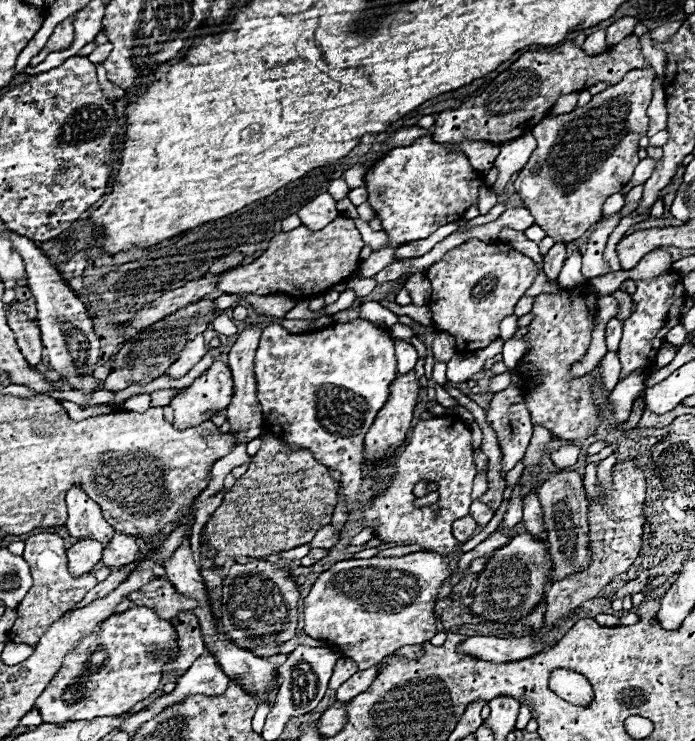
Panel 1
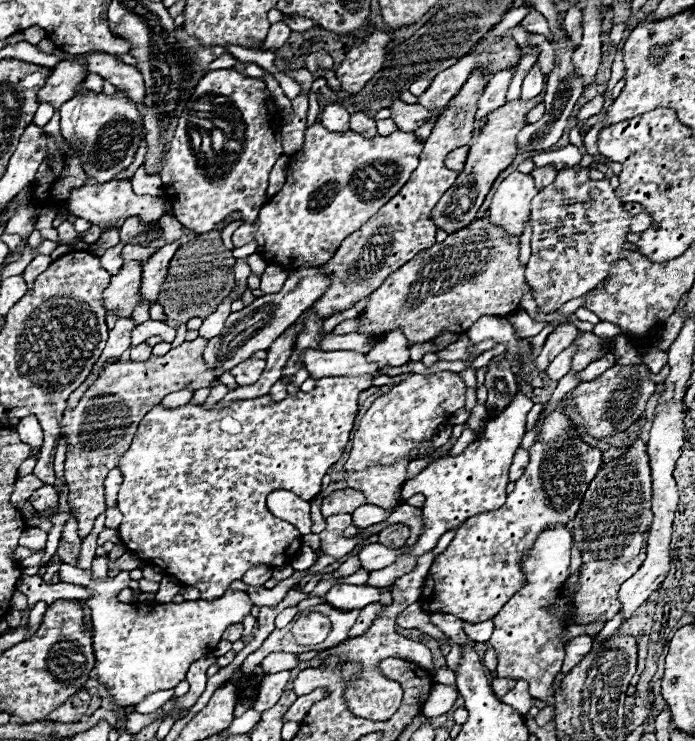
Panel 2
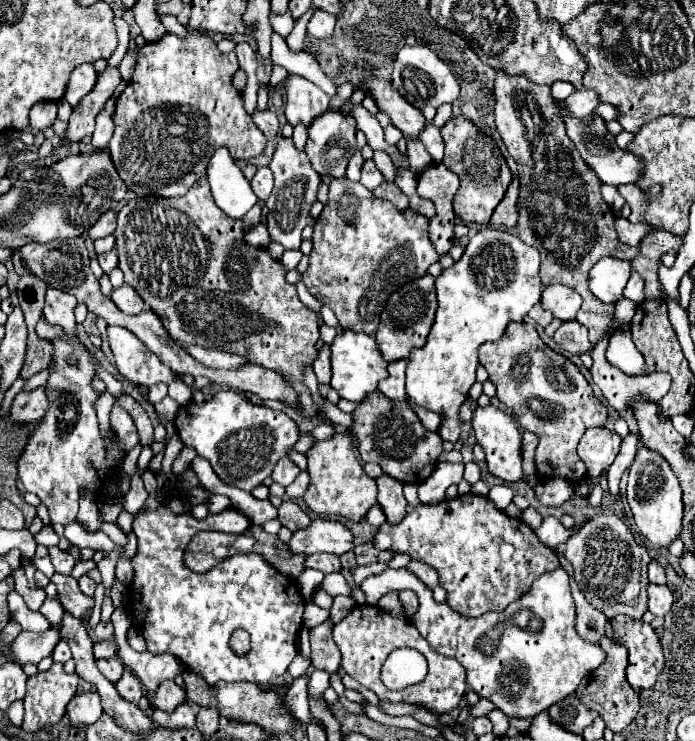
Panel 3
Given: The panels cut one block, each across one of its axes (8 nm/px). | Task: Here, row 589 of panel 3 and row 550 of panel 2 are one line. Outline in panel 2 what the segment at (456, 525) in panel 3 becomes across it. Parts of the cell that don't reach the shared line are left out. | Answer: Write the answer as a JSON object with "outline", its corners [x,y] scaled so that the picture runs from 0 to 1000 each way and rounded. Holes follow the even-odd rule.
{"outline":[[[806,545],[797,553],[797,559],[791,559],[780,570],[780,578],[774,583],[774,596],[760,610],[763,610],[763,626],[754,634],[754,640],[742,648],[742,659],[731,667],[728,680],[717,688],[673,699],[659,713],[647,737],[636,748],[630,748],[627,756],[622,758],[616,777],[610,783],[607,804],[601,810],[613,826],[650,829],[676,842],[705,837],[708,831],[714,831],[714,826],[722,823],[722,818],[734,810],[734,804],[740,804],[757,788],[757,780],[751,772],[751,756],[754,756],[754,745],[765,740],[771,723],[783,718],[783,713],[797,713],[800,707],[814,710],[829,696],[837,669],[846,661],[846,653],[863,634],[866,610],[835,594],[835,588],[826,580],[826,572],[812,559],[812,545]]]}

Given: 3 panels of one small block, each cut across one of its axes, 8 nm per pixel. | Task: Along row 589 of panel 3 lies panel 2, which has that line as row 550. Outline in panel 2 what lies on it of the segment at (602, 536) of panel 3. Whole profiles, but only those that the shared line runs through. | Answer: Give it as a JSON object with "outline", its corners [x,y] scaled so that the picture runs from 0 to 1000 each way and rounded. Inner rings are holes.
{"outline":[[[924,591],[915,594],[895,618],[866,626],[826,699],[823,734],[837,745],[837,772],[832,775],[832,794],[826,799],[826,839],[832,845],[846,845],[860,834],[881,837],[892,823],[892,788],[904,783],[929,753],[927,729],[938,707],[938,645],[929,596]]]}

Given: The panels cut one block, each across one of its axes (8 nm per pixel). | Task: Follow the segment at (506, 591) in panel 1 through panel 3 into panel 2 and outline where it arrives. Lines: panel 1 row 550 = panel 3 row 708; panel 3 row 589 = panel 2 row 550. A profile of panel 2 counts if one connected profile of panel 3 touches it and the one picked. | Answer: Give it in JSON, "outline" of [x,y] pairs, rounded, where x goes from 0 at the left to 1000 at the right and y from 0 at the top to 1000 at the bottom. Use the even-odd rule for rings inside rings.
{"outline":[[[748,524],[742,529],[742,534],[737,537],[737,543],[714,561],[705,564],[696,575],[696,583],[691,591],[685,591],[662,615],[642,615],[633,618],[622,626],[616,626],[601,642],[596,642],[593,648],[587,648],[578,661],[576,661],[576,672],[578,677],[584,677],[590,669],[607,664],[613,669],[613,677],[607,683],[607,704],[610,704],[610,715],[601,723],[599,734],[590,742],[581,742],[584,737],[576,740],[558,740],[553,734],[527,734],[515,753],[521,758],[521,764],[535,772],[535,769],[547,769],[561,764],[564,758],[570,758],[573,750],[578,748],[590,748],[590,750],[607,750],[610,745],[619,745],[627,731],[633,729],[633,723],[656,710],[662,710],[668,702],[696,691],[696,688],[714,688],[728,677],[728,653],[731,653],[731,632],[737,626],[737,615],[740,610],[748,605],[748,596],[754,591],[757,583],[757,561],[765,553],[768,543],[757,534],[757,529]],[[814,710],[788,713],[771,726],[765,742],[754,753],[757,788],[708,834],[711,856],[702,864],[702,872],[711,874],[717,883],[717,901],[714,901],[717,915],[760,918],[763,937],[774,945],[783,945],[791,953],[797,950],[794,920],[812,893],[812,869],[806,864],[812,839],[788,829],[786,821],[797,812],[797,807],[803,807],[806,794],[817,780],[820,740],[823,740],[823,718]]]}

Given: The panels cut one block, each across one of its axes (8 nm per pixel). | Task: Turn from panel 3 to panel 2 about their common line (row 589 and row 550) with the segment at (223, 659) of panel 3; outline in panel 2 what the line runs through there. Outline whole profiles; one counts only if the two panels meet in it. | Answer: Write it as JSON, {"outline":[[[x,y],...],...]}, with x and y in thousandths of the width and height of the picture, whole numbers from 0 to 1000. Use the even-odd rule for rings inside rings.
{"outline":[[[524,505],[524,507],[486,507],[486,510],[460,510],[455,516],[455,524],[449,529],[429,529],[429,532],[414,532],[409,540],[403,543],[394,543],[388,537],[388,532],[383,534],[374,534],[374,537],[365,537],[365,540],[340,540],[334,543],[331,548],[325,551],[311,551],[305,548],[302,553],[296,553],[291,545],[268,545],[268,548],[259,548],[259,551],[233,551],[230,545],[224,551],[219,551],[207,567],[201,570],[199,575],[199,583],[190,594],[190,602],[173,615],[167,632],[176,637],[178,642],[178,650],[176,650],[176,659],[170,664],[170,686],[173,691],[178,694],[178,702],[170,713],[173,718],[173,726],[176,731],[181,734],[181,740],[193,748],[199,748],[201,753],[207,756],[219,756],[224,758],[224,764],[230,764],[239,775],[250,777],[259,783],[259,788],[265,791],[276,791],[276,794],[285,794],[288,796],[288,804],[294,810],[308,810],[308,807],[317,807],[328,788],[337,785],[337,783],[345,783],[354,769],[360,769],[365,761],[386,761],[386,764],[406,764],[406,761],[414,761],[426,753],[432,737],[435,737],[435,723],[432,718],[397,699],[386,686],[383,686],[383,669],[394,661],[417,661],[423,664],[426,669],[437,672],[437,675],[449,675],[460,667],[460,650],[463,645],[469,642],[472,632],[489,621],[492,610],[495,610],[495,602],[504,591],[504,583],[506,583],[506,575],[509,575],[509,564],[512,564],[512,556],[515,556],[515,534],[521,526],[532,524],[532,513],[535,507],[532,505]]]}

